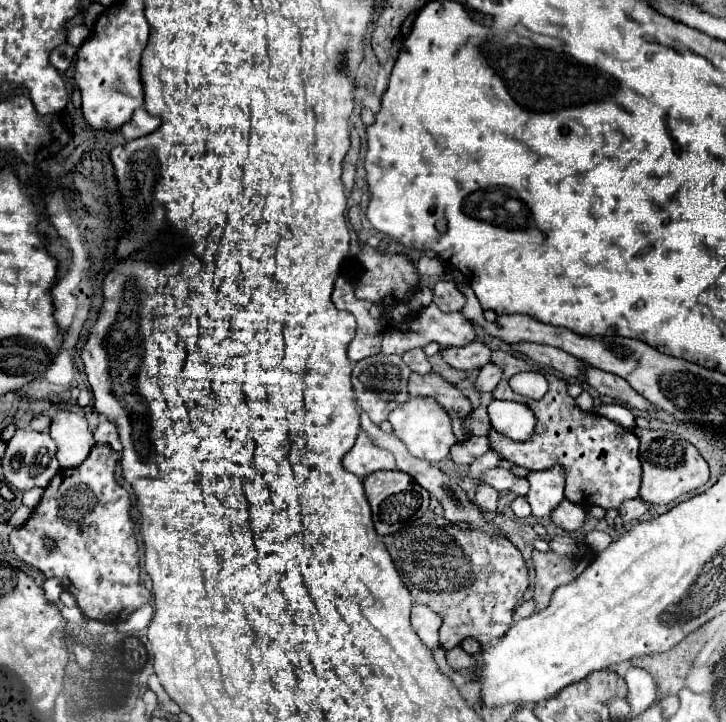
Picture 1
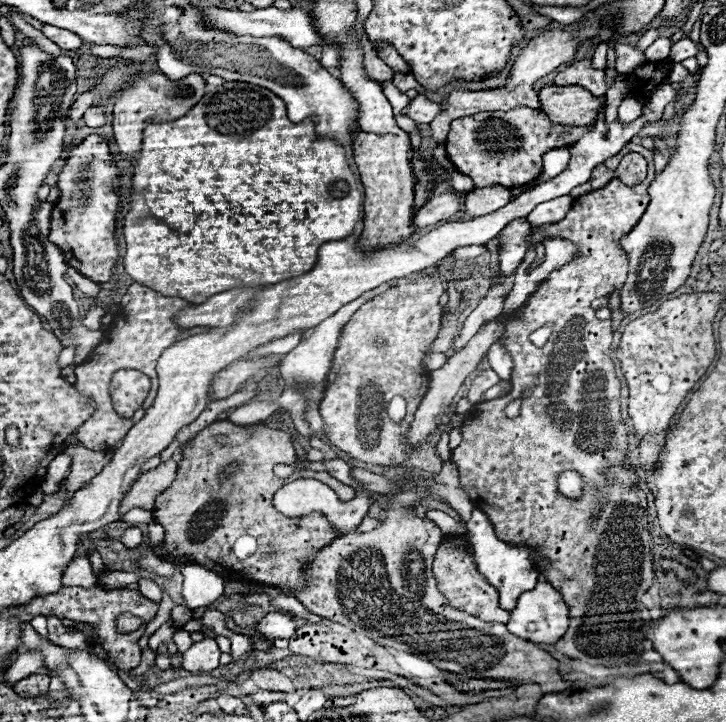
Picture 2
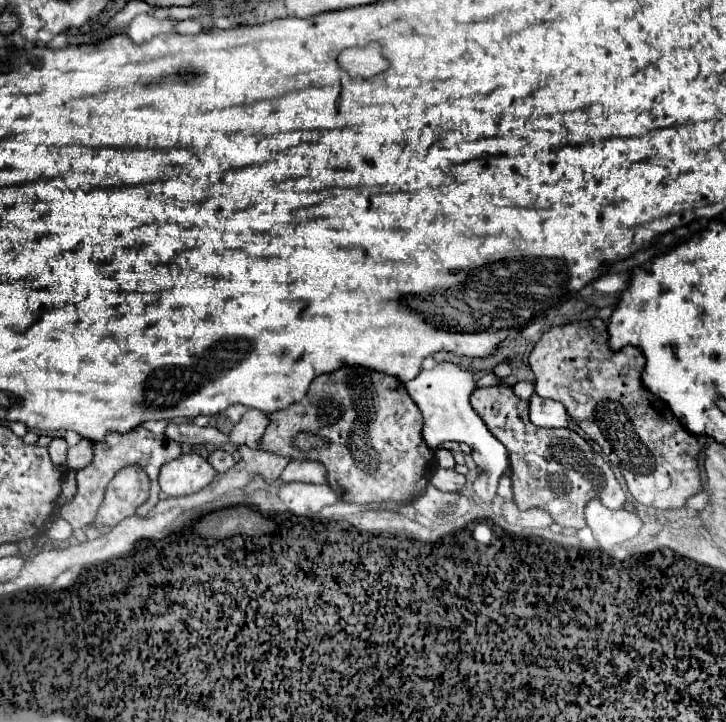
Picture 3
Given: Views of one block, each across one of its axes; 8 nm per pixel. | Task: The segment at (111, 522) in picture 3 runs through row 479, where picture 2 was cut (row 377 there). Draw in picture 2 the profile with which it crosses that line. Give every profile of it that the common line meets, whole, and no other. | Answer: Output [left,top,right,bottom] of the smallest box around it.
[112,370,150,418]

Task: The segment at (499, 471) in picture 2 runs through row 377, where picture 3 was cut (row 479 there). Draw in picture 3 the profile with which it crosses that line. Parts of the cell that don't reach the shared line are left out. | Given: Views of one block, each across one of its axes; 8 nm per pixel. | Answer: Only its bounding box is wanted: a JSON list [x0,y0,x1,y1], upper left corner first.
[470,386,626,528]

